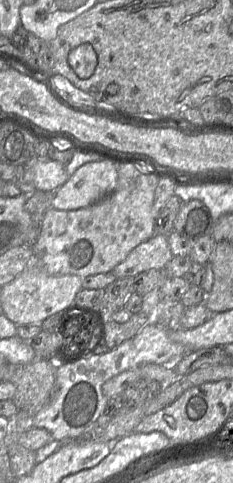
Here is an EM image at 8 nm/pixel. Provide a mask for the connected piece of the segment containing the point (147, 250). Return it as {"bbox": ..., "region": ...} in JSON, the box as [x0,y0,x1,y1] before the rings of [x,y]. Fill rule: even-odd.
{"bbox":[111,234,172,278],"region":[[[154,234],[133,248],[111,272],[116,278],[124,278],[150,269],[164,270],[172,257],[167,235]]]}

